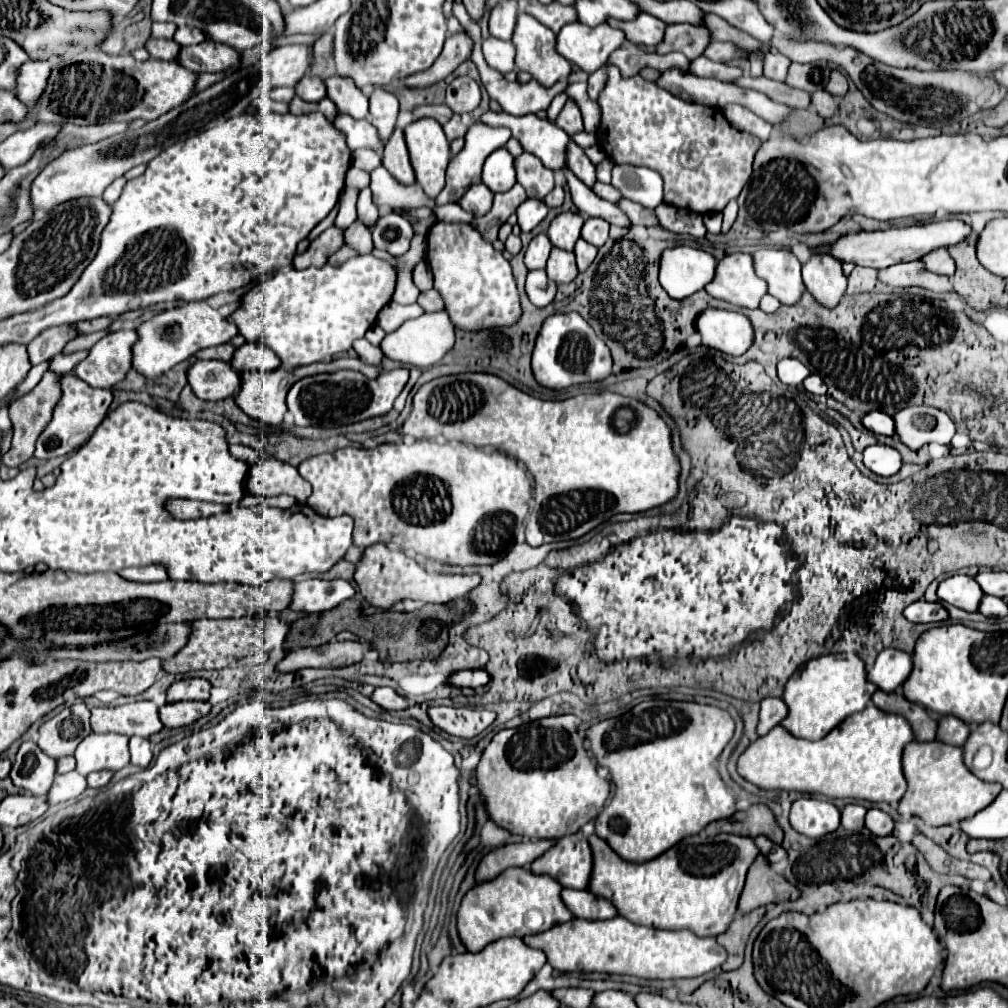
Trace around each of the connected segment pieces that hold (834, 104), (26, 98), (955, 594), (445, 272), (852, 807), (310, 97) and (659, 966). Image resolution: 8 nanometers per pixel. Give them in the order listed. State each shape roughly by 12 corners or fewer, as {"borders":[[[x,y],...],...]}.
{"borders":[[[818,90],[812,94],[812,106],[822,118],[832,118],[838,100]],[[52,62],[22,64],[16,98],[30,108],[40,98]],[[964,574],[940,582],[942,602],[976,612],[984,592]],[[470,224],[428,232],[434,290],[454,328],[522,316],[512,268]],[[848,804],[842,810],[846,830],[864,828],[866,808]],[[306,74],[296,84],[296,96],[318,102],[326,96],[324,82]],[[622,916],[524,936],[560,972],[692,978],[726,950]]]}

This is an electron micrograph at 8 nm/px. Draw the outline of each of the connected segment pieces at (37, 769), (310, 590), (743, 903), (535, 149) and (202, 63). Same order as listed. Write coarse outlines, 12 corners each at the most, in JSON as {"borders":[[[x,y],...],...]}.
{"borders":[[[22,742],[10,770],[14,786],[34,796],[50,790],[56,760]],[[346,580],[294,582],[288,608],[326,612],[352,596]],[[758,856],[746,874],[738,912],[788,902],[798,890]],[[486,112],[482,122],[510,128],[524,152],[546,168],[566,166],[570,136],[536,114]],[[204,40],[184,46],[176,60],[192,72],[236,68],[240,54]]]}

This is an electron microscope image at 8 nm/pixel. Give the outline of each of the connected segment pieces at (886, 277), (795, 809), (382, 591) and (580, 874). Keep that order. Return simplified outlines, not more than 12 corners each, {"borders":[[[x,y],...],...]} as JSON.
{"borders":[[[920,262],[878,270],[882,284],[952,290],[946,276],[922,270]],[[800,798],[790,826],[820,838],[840,826],[840,812],[826,800]],[[384,544],[364,550],[354,580],[364,600],[446,604],[480,578],[430,574]],[[582,832],[530,864],[564,888],[586,890],[592,854]]]}

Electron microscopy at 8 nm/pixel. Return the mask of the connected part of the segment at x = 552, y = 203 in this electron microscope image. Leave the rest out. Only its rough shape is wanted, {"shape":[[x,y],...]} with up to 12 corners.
{"shape":[[562,182],[544,198],[548,208],[558,208],[564,202]]}

